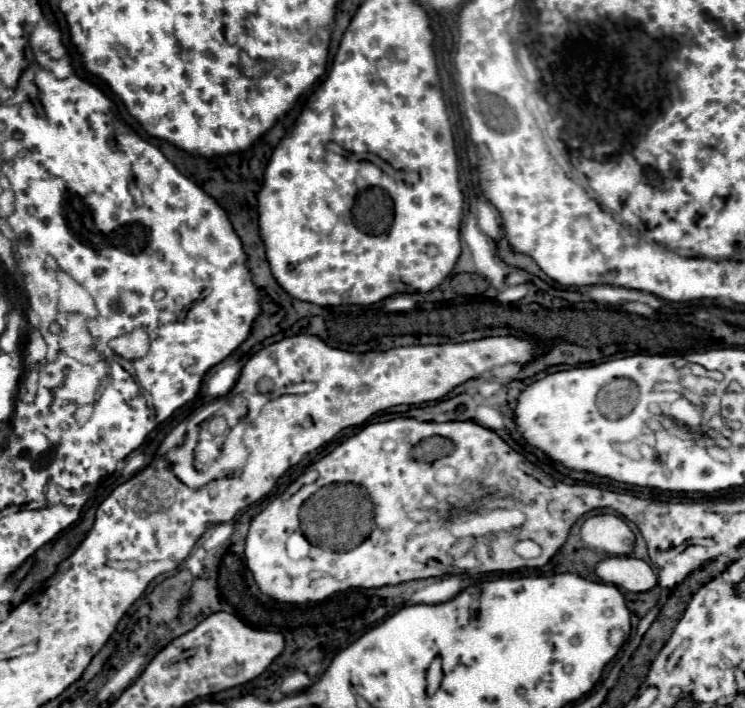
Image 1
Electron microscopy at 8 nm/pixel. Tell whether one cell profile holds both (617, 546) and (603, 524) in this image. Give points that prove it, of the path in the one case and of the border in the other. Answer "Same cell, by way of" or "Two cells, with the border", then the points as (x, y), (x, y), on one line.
Same cell, by way of (610, 535)

